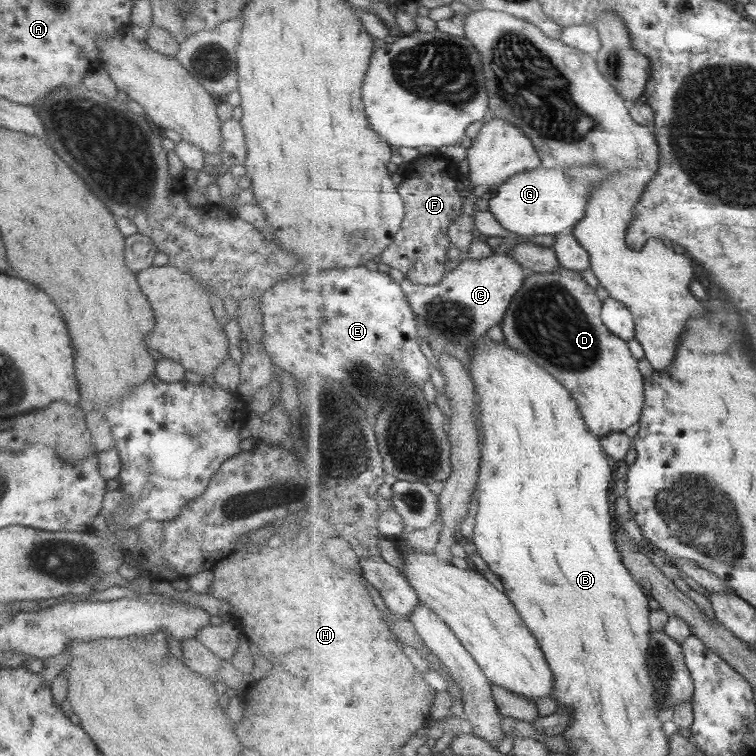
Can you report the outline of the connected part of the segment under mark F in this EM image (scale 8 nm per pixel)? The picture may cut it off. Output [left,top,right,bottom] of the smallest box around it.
[381,152,463,285]

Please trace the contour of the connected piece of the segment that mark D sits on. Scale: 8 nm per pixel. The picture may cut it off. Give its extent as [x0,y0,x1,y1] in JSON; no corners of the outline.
[502,266,645,438]

